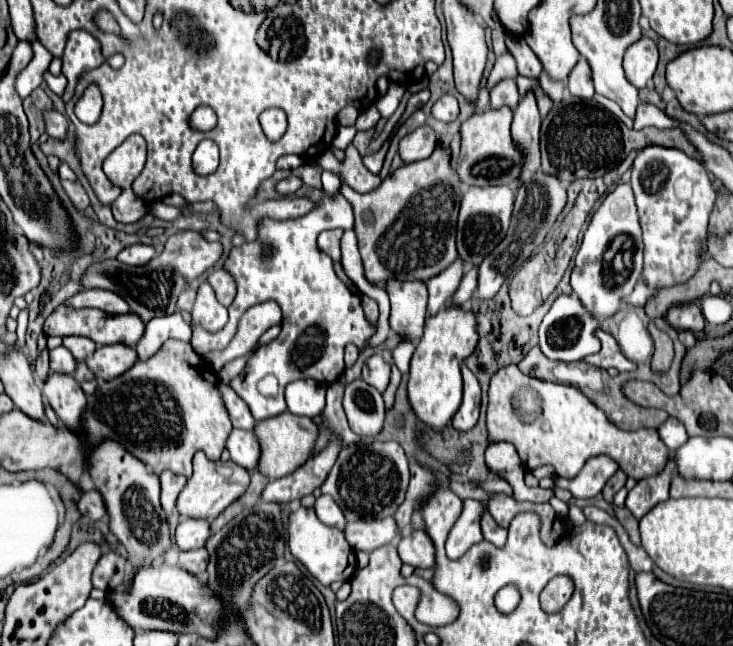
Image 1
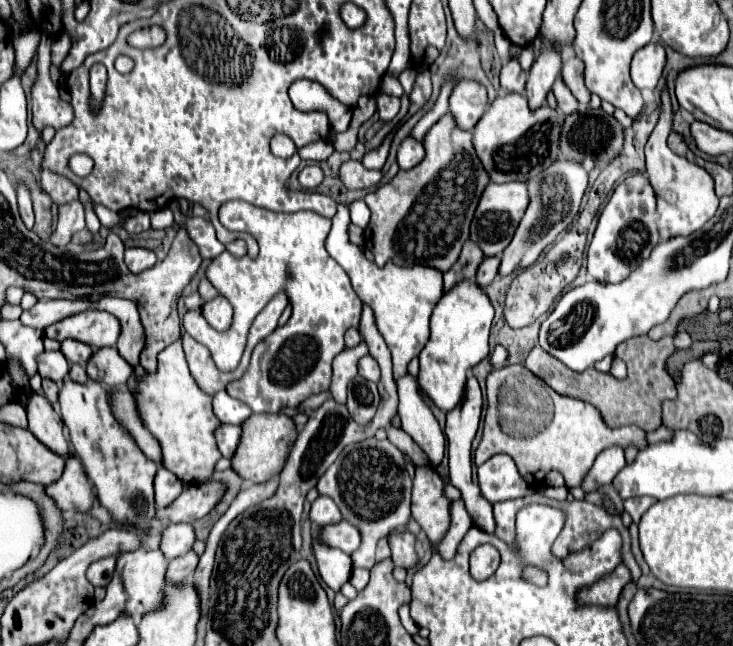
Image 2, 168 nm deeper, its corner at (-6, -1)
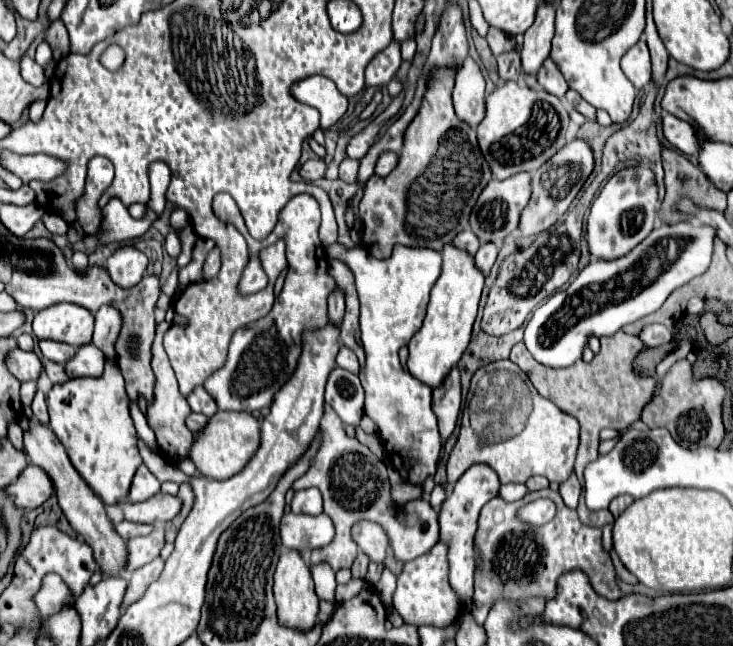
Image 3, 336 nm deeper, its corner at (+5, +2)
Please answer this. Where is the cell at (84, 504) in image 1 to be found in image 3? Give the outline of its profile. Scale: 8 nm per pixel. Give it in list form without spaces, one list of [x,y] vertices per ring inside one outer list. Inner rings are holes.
[[[29,467],[5,491],[13,497],[17,507],[31,511],[41,507],[53,495],[53,483],[49,477],[45,477],[45,469]]]

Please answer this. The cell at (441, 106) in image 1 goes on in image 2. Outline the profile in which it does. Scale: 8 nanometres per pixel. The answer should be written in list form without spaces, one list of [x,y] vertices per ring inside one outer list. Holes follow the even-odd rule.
[[[460,80],[452,92],[450,112],[460,128],[472,130],[488,106],[486,88],[476,80]]]

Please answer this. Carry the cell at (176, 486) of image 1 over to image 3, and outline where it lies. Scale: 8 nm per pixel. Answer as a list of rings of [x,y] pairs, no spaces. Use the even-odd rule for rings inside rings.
[[[141,465],[133,477],[133,485],[131,485],[131,491],[129,491],[129,501],[137,503],[137,501],[147,501],[149,497],[157,495],[161,491],[161,483],[157,477],[153,477],[153,473]]]

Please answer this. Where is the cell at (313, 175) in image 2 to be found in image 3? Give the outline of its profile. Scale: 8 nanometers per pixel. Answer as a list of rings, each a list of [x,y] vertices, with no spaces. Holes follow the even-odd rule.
[[[309,159],[309,161],[305,161],[301,165],[299,175],[305,181],[317,181],[317,179],[321,179],[325,175],[325,171],[327,171],[327,167],[325,167],[325,163],[321,159]]]

